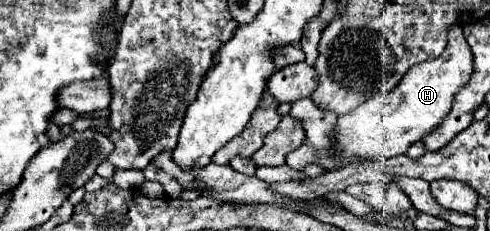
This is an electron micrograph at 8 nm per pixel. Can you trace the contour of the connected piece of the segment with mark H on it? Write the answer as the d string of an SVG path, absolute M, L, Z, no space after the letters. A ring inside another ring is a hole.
M456 24L448 30L448 46L436 60L420 62L408 70L408 74L398 82L394 90L388 94L376 94L368 98L368 102L360 104L356 110L338 116L336 122L336 146L340 146L340 160L338 158L324 158L314 146L302 144L294 152L288 154L286 164L290 168L304 168L308 164L318 164L326 172L338 170L348 164L348 160L376 160L376 158L394 158L408 150L410 144L422 140L430 134L442 118L450 112L454 94L470 80L472 76L472 50L462 34L462 26Z

